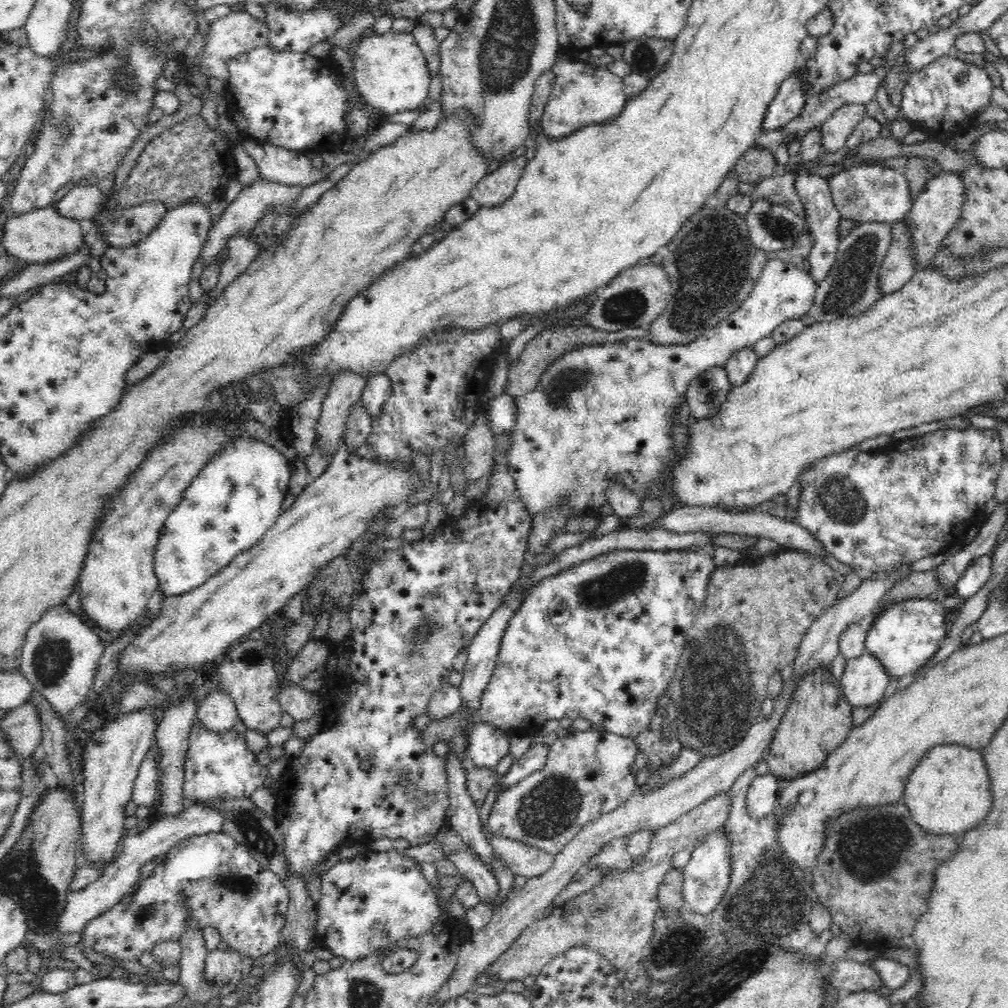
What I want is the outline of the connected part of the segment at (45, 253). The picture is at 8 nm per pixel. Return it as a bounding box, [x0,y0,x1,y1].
[2,205,84,264]

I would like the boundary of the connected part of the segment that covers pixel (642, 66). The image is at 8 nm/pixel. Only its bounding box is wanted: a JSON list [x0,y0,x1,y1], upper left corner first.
[622,36,674,79]

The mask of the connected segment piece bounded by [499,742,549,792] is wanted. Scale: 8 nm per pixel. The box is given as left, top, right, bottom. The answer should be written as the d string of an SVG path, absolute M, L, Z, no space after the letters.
M543 742L530 746L520 759L513 761L508 773L500 778L500 792L516 786L516 784L519 784L524 778L530 776L530 774L539 772L544 768L548 751L549 746Z

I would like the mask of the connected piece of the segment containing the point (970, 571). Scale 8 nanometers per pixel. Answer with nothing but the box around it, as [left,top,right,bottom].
[955,554,992,599]

